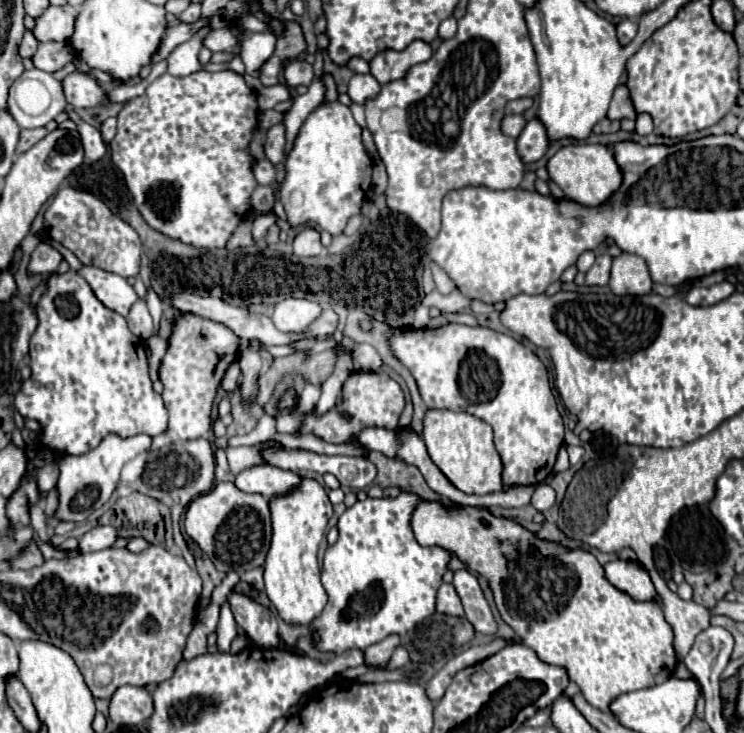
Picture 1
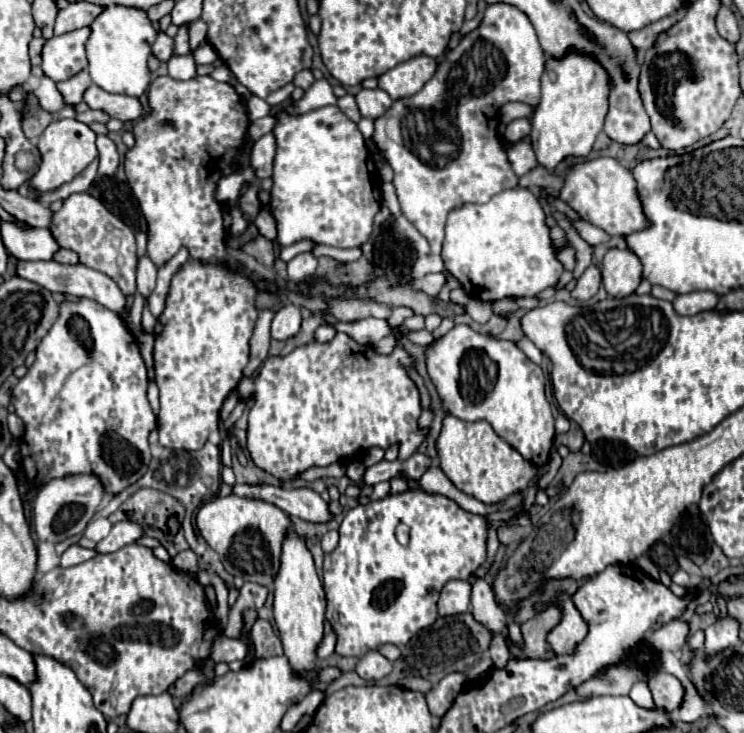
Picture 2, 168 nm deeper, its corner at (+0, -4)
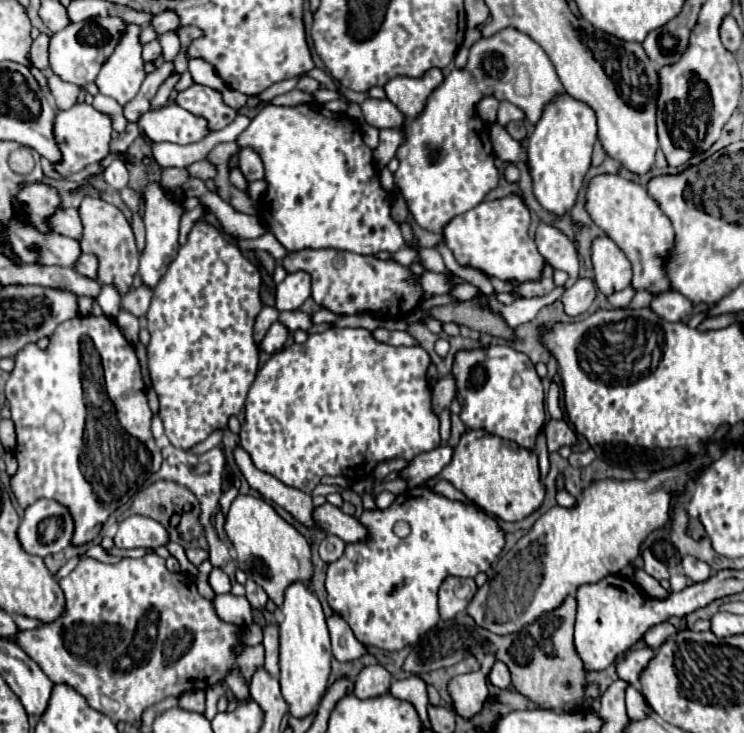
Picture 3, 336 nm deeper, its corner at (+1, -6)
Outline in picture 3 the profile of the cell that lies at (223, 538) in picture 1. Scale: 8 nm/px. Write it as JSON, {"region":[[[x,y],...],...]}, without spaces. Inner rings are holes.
{"region":[[[238,495],[226,515],[224,533],[232,541],[238,569],[242,569],[254,583],[258,583],[278,607],[284,599],[284,589],[290,583],[308,581],[312,577],[308,541],[264,499]]]}

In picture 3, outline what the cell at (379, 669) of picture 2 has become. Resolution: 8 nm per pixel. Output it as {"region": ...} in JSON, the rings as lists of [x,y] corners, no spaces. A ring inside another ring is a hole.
{"region":[[[382,665],[364,667],[354,681],[354,695],[358,699],[368,699],[376,695],[388,693],[392,683],[392,675]]]}

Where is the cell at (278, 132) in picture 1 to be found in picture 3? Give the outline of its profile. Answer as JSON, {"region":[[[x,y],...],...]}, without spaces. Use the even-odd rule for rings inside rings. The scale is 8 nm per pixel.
{"region":[[[244,147],[238,157],[240,157],[240,171],[244,173],[244,177],[248,181],[264,179],[262,159],[260,159],[260,155],[256,155],[256,151],[252,151],[252,147]]]}

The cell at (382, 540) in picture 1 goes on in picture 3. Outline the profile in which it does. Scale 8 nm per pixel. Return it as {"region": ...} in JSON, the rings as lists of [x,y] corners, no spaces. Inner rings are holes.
{"region":[[[424,485],[406,489],[384,511],[364,511],[358,521],[368,527],[368,539],[364,543],[348,543],[344,555],[328,565],[328,603],[332,611],[350,625],[360,643],[386,651],[400,651],[406,645],[416,643],[426,631],[430,631],[438,623],[438,589],[446,577],[476,577],[480,571],[486,571],[492,565],[492,561],[500,555],[504,547],[504,531],[498,527],[496,519],[488,517],[482,509],[474,505],[450,501]],[[398,519],[406,519],[410,523],[412,531],[406,539],[398,539],[392,533],[392,525]]]}

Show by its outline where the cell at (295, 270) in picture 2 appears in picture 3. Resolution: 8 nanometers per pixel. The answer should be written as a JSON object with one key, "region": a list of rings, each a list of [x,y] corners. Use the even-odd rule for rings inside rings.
{"region":[[[306,271],[288,273],[276,289],[276,309],[298,309],[310,297],[310,275]]]}

